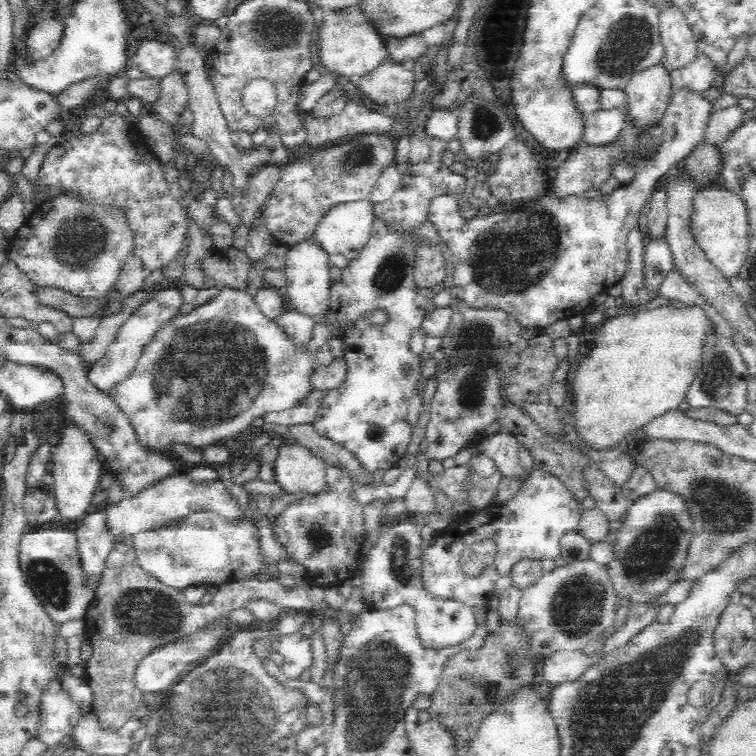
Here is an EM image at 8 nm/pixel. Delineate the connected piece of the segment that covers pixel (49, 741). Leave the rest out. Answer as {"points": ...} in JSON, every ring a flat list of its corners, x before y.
{"points":[[60,682,50,683,40,699,41,717,35,739,55,749,65,737,72,735,81,712]]}

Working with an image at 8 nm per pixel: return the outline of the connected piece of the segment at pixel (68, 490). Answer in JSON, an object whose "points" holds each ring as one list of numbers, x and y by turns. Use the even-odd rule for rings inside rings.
{"points":[[69,423,63,429,58,446,52,448,50,465,57,517,63,522,62,528,74,529,86,517,92,497,100,490,99,482,105,472,105,465,86,432,74,423]]}

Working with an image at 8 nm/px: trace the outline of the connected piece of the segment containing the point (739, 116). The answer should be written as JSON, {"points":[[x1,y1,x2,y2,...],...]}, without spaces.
{"points":[[738,104,730,108,715,110,710,116,703,138,712,144,721,146,734,130,744,124,745,112]]}

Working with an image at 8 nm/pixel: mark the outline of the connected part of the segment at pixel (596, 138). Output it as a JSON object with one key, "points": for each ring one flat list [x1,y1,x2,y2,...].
{"points":[[601,109,584,117,583,141,596,147,615,143,625,128,626,109]]}

